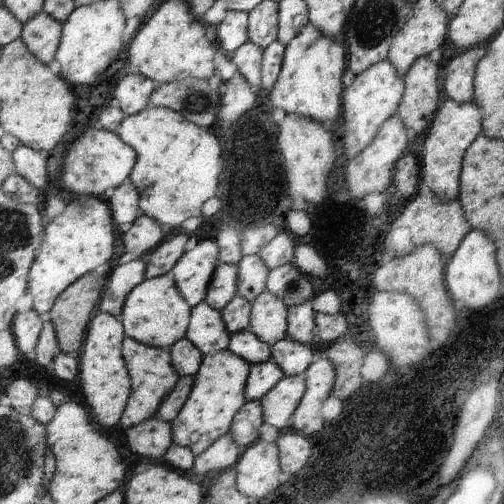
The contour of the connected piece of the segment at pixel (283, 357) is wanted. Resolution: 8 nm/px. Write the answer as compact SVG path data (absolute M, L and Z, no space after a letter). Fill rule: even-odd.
M288 337L271 345L271 353L272 361L286 373L286 377L301 376L309 370L317 358L309 344L301 344Z

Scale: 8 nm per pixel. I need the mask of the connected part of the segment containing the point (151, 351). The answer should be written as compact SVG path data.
M127 337L123 346L123 358L126 360L132 380L131 399L127 404L126 412L123 412L121 422L119 422L122 429L126 430L149 420L149 418L156 417L167 396L174 392L180 376L175 371L171 354L166 348L153 348Z

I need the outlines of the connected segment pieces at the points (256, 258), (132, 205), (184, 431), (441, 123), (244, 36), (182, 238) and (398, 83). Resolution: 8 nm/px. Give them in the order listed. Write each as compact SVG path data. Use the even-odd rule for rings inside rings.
M244 255L238 266L238 295L253 303L268 290L270 269L259 255Z
M130 179L122 186L107 191L103 198L107 199L108 204L111 204L116 224L133 224L142 214L139 192Z
M230 349L205 355L201 369L195 377L195 385L187 403L173 424L174 445L189 448L195 457L209 450L219 438L230 434L235 416L248 402L246 386L250 369L249 362Z
M448 97L445 98L443 107L439 108L439 113L435 116L435 123L432 124L426 136L422 152L421 183L423 189L435 192L443 202L459 199L462 163L471 144L474 144L475 140L478 140L478 137L483 134L482 122L483 112L479 104L456 102Z
M228 11L226 17L213 29L214 37L224 53L233 55L241 46L250 41L249 13Z
M177 234L171 240L165 240L158 248L152 251L147 263L147 279L164 276L172 273L179 260L186 254L185 246L190 235Z
M388 60L371 66L355 77L351 86L346 88L343 98L344 149L348 159L359 156L365 148L373 144L383 124L398 115L405 93L404 78L399 76L397 68Z

